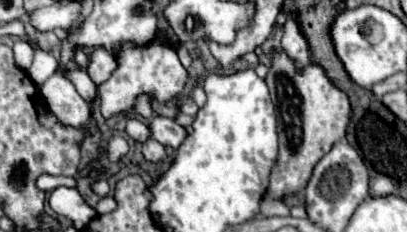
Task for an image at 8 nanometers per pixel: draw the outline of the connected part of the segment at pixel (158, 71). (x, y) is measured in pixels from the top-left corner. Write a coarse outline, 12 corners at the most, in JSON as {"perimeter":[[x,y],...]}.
{"perimeter":[[156,37],[122,47],[118,69],[98,85],[106,119],[132,111],[140,93],[178,97],[188,79]]}

